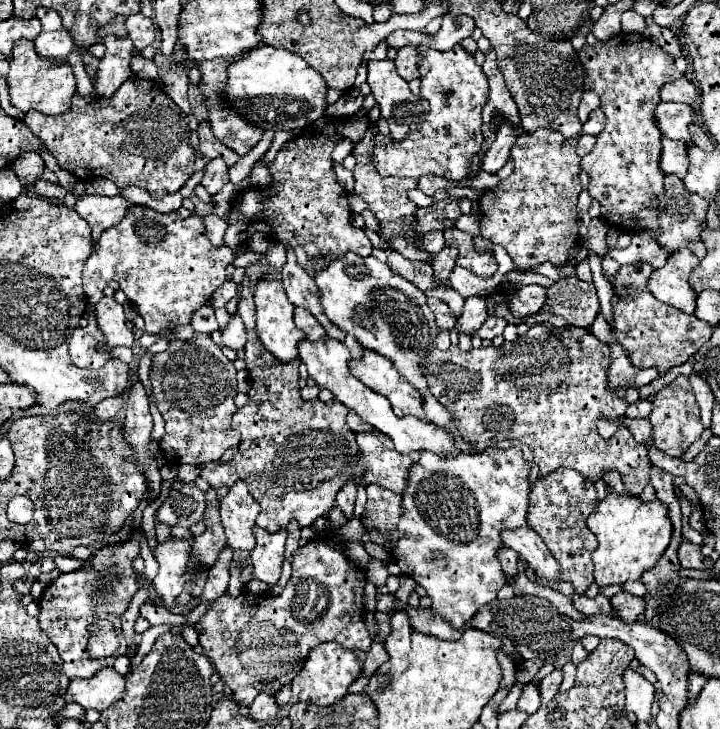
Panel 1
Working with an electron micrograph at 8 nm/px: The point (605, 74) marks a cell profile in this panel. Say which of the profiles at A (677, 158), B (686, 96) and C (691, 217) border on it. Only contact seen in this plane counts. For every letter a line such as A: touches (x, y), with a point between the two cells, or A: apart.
A: touches (660, 157)
B: touches (668, 83)
C: touches (656, 205)

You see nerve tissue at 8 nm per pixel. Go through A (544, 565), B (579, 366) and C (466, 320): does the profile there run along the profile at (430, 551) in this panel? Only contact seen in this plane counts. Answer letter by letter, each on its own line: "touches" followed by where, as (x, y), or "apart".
A: touches (509, 529)
B: touches (484, 449)
C: apart

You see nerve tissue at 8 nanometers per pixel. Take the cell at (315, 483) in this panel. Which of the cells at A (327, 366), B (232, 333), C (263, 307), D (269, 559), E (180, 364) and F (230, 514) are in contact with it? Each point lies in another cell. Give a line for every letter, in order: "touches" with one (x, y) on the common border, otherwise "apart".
A: touches (342, 403)
B: touches (245, 329)
C: touches (261, 340)
D: touches (268, 531)
E: touches (234, 429)
F: touches (251, 495)

